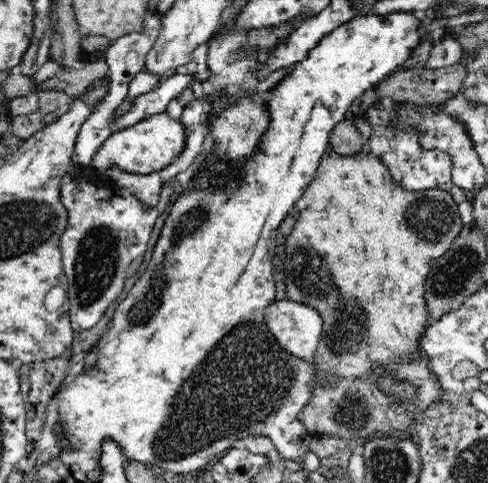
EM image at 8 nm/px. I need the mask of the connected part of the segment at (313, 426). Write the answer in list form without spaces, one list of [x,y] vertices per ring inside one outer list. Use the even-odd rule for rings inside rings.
[[[330,147],[325,150],[325,153],[321,157],[321,161],[317,165],[317,173],[313,177],[313,181],[309,183],[309,187],[306,187],[305,193],[301,196],[301,199],[297,200],[294,208],[291,211],[292,216],[295,218],[295,224],[293,226],[293,233],[287,237],[285,241],[285,255],[284,265],[281,267],[282,271],[287,275],[286,277],[286,297],[287,299],[311,306],[314,310],[317,310],[323,318],[323,331],[321,333],[321,339],[317,345],[317,349],[314,352],[314,372],[312,373],[312,380],[309,381],[310,385],[310,399],[306,403],[305,407],[298,412],[297,419],[302,425],[302,429],[309,431],[311,435],[327,435],[327,433],[335,433],[335,436],[342,438],[343,440],[355,440],[355,437],[371,437],[379,431],[383,433],[391,433],[397,431],[397,433],[403,433],[407,427],[411,427],[413,423],[417,425],[417,417],[421,415],[419,411],[427,411],[431,409],[433,405],[439,405],[441,403],[441,387],[439,383],[435,381],[435,372],[432,368],[429,368],[429,355],[423,352],[421,348],[421,337],[425,335],[428,325],[428,304],[425,299],[425,282],[428,277],[428,273],[432,262],[439,259],[443,254],[452,247],[453,240],[457,237],[463,227],[459,212],[458,204],[453,200],[451,194],[447,191],[409,191],[401,189],[401,186],[397,185],[397,182],[390,177],[390,171],[379,158],[372,157],[370,153],[365,154],[365,151],[354,153],[353,155],[341,155],[332,151]],[[317,251],[327,255],[327,257],[361,257],[361,259],[317,259]],[[379,377],[386,377],[388,381],[394,381],[394,383],[410,383],[414,387],[414,393],[416,393],[416,387],[419,387],[419,405],[415,407],[417,411],[413,411],[411,415],[407,415],[405,411],[411,411],[413,407],[399,407],[395,401],[395,394],[391,392],[385,392],[381,386],[379,386]]]

